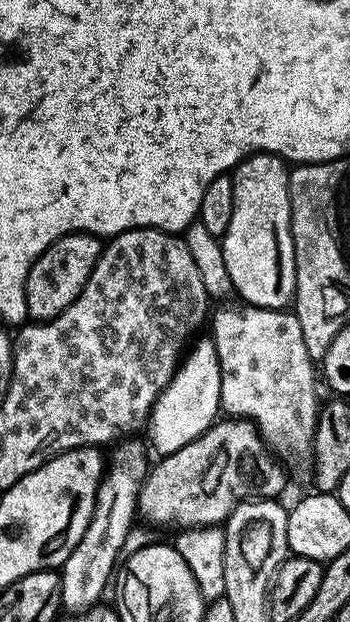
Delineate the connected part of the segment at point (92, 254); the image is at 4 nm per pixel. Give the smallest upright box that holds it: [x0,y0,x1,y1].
[25,233,103,322]

